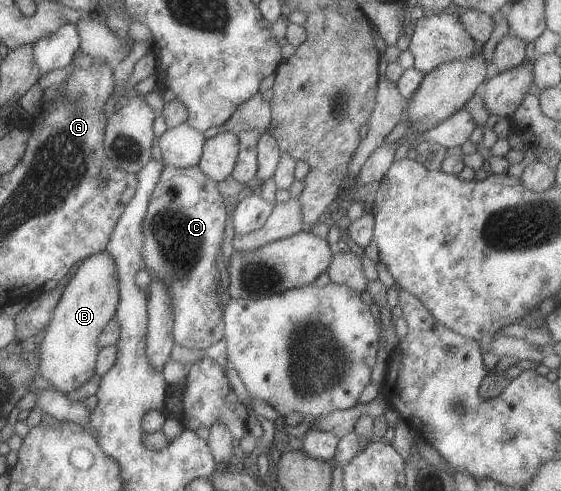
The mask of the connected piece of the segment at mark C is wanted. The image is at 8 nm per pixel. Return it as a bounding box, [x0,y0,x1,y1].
[143,165,229,351]

